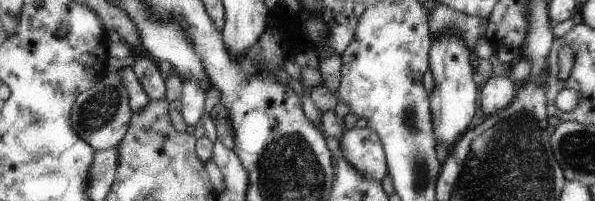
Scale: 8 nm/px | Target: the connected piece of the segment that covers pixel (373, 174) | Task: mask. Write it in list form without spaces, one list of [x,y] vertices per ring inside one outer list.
[[[368,127],[346,130],[340,138],[340,148],[346,160],[366,178],[380,182],[388,174],[383,139],[375,130]]]

